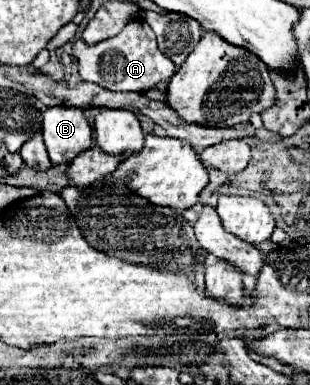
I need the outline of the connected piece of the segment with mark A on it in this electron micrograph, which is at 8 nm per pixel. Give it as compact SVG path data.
M132 19L116 37L112 39L104 39L104 43L96 43L92 47L88 47L88 43L84 43L82 39L76 39L72 45L72 55L78 59L78 73L84 81L96 83L108 91L148 91L152 89L156 83L160 81L168 81L172 77L172 73L176 71L174 63L164 57L160 53L160 49L156 47L156 37L154 31L148 27L148 23L144 23L142 19Z

